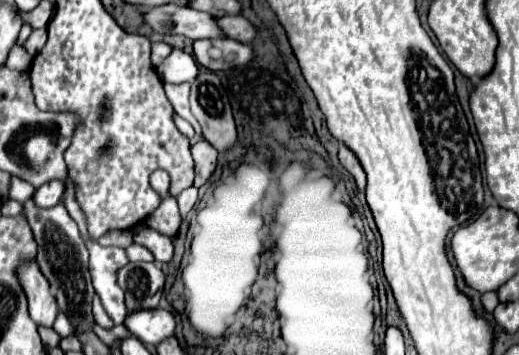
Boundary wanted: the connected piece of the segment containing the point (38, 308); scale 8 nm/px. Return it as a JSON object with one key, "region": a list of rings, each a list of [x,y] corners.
{"region":[[[24,260],[16,268],[16,276],[20,278],[20,286],[24,286],[32,320],[42,326],[52,326],[58,314],[58,306],[56,298],[50,292],[48,280],[44,278],[44,274],[40,274],[38,262]]]}

